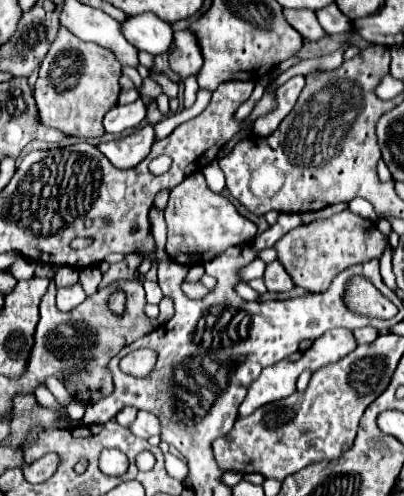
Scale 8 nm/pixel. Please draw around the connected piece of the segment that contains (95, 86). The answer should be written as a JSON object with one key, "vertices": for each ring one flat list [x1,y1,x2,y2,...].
{"vertices":[[61,27,41,63,39,79,35,83,41,121,69,137,89,139,105,135,103,117,111,107,117,105,121,91,119,77,121,63,117,63,117,57,109,49,97,43,85,43]]}

